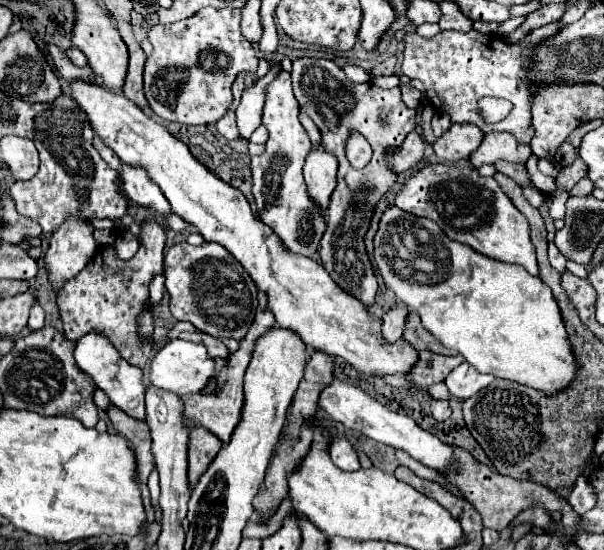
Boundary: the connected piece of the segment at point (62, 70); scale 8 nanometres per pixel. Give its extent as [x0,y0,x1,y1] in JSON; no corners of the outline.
[46,43,94,85]

